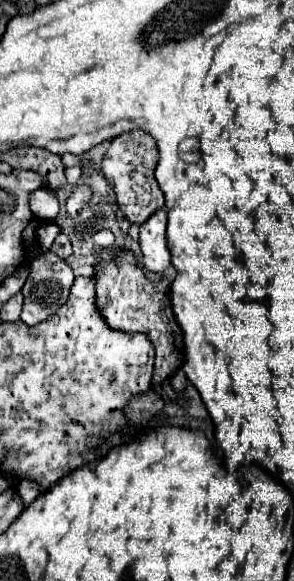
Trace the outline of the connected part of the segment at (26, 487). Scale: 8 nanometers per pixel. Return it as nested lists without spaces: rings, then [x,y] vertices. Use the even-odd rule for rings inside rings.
[[[21,480],[17,484],[17,494],[21,496],[23,500],[23,506],[27,508],[39,494],[41,494],[41,488],[35,484],[35,482],[29,482],[29,480]]]

